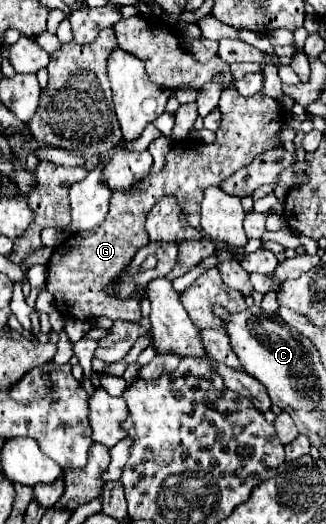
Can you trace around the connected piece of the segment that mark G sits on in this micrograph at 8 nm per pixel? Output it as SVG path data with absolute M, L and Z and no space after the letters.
M233 87L225 89L219 99L221 109L221 125L216 131L213 144L195 143L191 139L183 139L171 147L167 153L167 163L161 173L153 177L145 177L129 191L113 191L109 213L101 225L91 231L79 231L67 237L55 251L47 265L47 291L55 297L57 309L63 317L75 319L91 319L91 317L109 317L109 319L127 319L127 321L141 321L141 299L107 299L109 287L113 281L127 271L129 263L133 261L137 249L149 243L145 231L145 217L149 209L163 197L175 195L179 205L191 223L191 227L199 227L199 205L201 193L205 187L221 185L225 177L235 173L237 169L249 165L259 153L265 149L273 149L281 145L279 131L273 129L257 129L255 123L263 121L259 117L257 105L251 107L249 113L249 97L241 97Z

